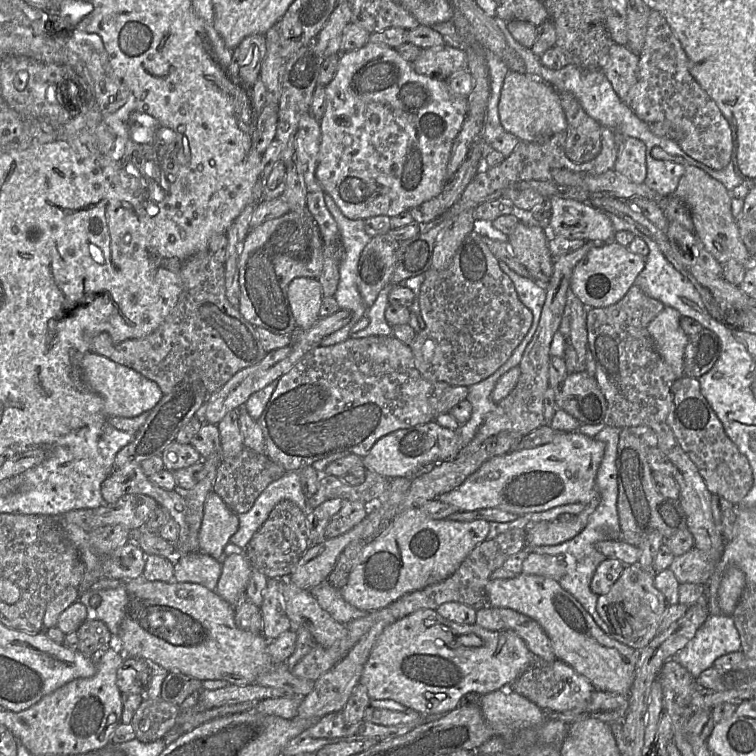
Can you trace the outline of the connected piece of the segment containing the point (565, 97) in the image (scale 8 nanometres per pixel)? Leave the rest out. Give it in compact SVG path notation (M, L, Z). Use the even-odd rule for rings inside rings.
M558 92L567 121L565 154L575 163L593 160L601 150L602 125L591 118L568 92Z

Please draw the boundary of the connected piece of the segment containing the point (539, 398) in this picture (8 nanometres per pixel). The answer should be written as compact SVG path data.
M586 241L585 244L566 255L554 259L553 273L545 285L546 300L543 305L540 321L535 334L527 345L519 363L520 377L515 388L503 400L497 403L496 408L486 417L478 428L472 441L461 447L458 455L469 455L477 451L489 438L501 432L515 432L522 436L527 435L544 424L544 394L549 388L549 364L551 360L550 347L553 336L558 331L565 305L567 293L570 290L570 277L577 263L588 251L600 245L601 241Z

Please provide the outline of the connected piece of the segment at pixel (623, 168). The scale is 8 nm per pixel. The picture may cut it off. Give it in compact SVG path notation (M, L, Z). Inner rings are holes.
M625 137L613 170L634 183L644 183L647 175L645 144L639 139Z

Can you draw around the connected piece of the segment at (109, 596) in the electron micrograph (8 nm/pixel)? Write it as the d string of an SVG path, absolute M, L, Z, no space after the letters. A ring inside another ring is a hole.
M124 581L113 589L87 590L82 592L78 598L78 601L85 605L87 609L87 620L102 621L113 637L117 636L125 615L128 603L128 594L126 592L128 582ZM96 595L100 596L101 602L93 608L90 600Z

